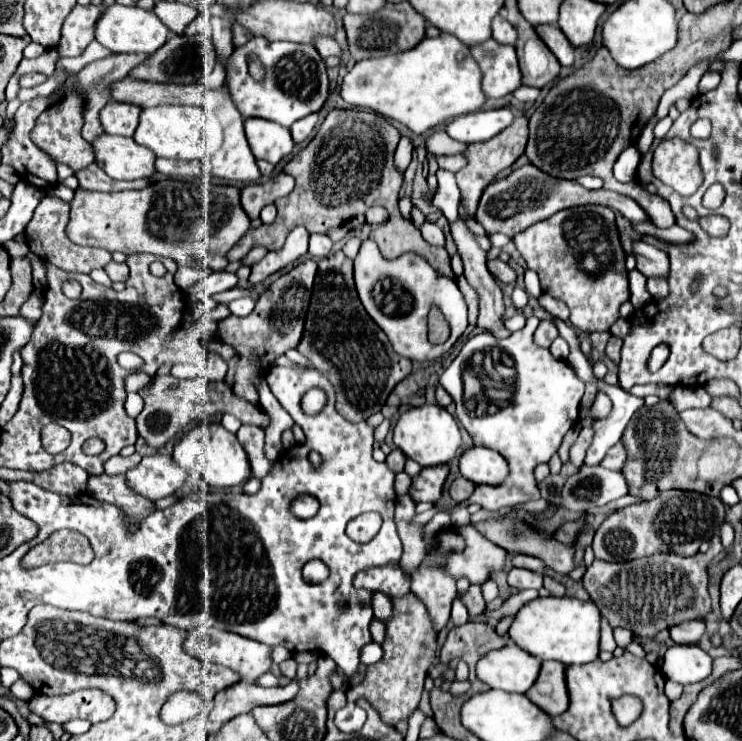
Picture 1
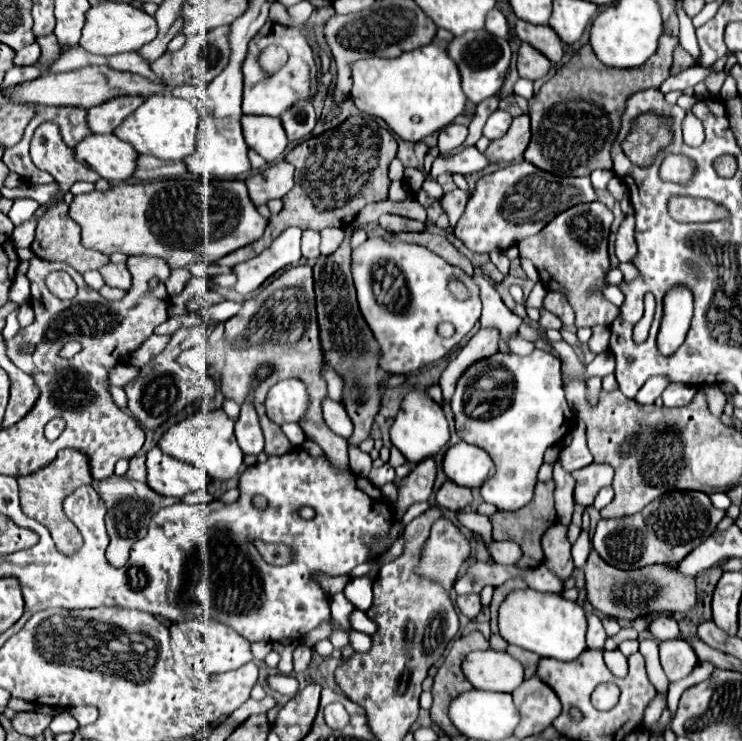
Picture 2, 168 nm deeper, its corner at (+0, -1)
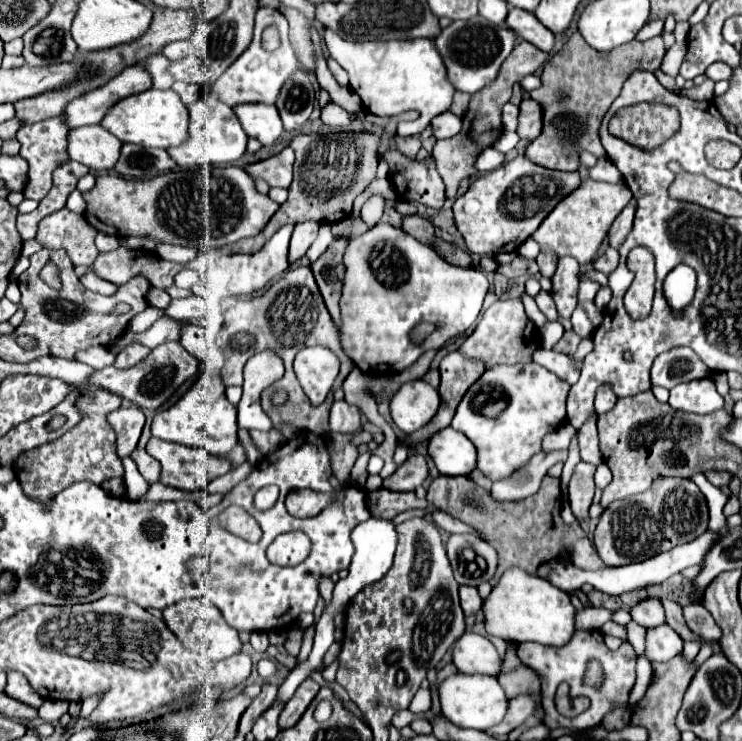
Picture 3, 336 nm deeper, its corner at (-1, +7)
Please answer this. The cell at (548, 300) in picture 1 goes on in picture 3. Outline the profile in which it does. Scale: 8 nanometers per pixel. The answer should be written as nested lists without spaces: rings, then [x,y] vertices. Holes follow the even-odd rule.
[[[561,257],[559,267],[553,275],[553,289],[551,297],[557,305],[557,311],[561,317],[571,317],[575,305],[577,305],[577,285],[579,285],[579,263],[573,257]]]

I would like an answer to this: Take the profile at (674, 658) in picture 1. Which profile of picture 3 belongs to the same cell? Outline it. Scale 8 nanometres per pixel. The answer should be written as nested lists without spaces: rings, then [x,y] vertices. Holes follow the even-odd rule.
[[[653,627],[647,629],[647,657],[649,661],[667,663],[683,651],[683,639],[669,627]]]

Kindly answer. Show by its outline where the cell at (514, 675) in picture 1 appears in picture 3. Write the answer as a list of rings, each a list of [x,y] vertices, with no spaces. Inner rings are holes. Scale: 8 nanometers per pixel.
[[[465,633],[453,649],[453,663],[461,673],[479,673],[497,677],[501,673],[501,657],[493,643],[477,633]]]

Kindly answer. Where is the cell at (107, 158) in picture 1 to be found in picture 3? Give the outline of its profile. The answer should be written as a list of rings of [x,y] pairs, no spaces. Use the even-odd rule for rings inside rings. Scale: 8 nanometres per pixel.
[[[101,125],[77,127],[69,133],[69,157],[95,171],[109,171],[121,155],[123,143]]]

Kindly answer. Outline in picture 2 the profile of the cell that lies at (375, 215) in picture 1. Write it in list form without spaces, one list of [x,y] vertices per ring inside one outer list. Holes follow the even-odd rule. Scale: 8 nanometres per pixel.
[[[382,215],[378,219],[380,227],[386,229],[388,233],[402,233],[402,231],[424,231],[424,223],[420,221],[410,221],[404,217],[394,217],[394,215]]]

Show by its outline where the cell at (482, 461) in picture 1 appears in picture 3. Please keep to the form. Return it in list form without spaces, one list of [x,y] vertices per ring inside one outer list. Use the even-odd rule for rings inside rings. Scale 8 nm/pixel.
[[[451,427],[431,437],[429,455],[443,475],[469,475],[477,469],[477,449],[461,431]]]

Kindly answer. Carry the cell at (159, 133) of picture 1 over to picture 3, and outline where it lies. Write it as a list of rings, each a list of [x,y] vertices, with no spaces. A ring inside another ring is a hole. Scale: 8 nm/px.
[[[147,89],[145,93],[131,95],[127,99],[121,99],[101,121],[101,127],[111,131],[117,139],[123,143],[135,143],[141,147],[159,147],[159,149],[169,149],[175,145],[185,143],[189,139],[187,129],[189,129],[189,113],[187,107],[183,105],[181,97],[173,89]]]

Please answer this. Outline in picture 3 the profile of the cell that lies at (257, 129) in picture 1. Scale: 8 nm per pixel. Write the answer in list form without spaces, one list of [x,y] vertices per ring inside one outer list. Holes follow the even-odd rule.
[[[251,103],[251,105],[237,105],[233,107],[233,111],[239,117],[243,131],[249,137],[255,137],[257,141],[261,141],[261,145],[265,147],[273,145],[283,133],[283,123],[279,119],[275,105]]]

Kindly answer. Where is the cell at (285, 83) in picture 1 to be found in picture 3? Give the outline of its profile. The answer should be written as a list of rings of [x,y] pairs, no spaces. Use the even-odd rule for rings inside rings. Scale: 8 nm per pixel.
[[[259,9],[257,17],[255,17],[255,37],[251,41],[251,45],[247,47],[245,55],[241,55],[241,59],[237,59],[237,63],[233,63],[233,67],[229,67],[229,71],[225,71],[225,75],[221,75],[221,79],[217,79],[217,83],[213,83],[213,91],[231,107],[239,105],[239,103],[267,103],[273,105],[281,87],[285,85],[285,79],[289,79],[289,75],[297,73],[303,69],[301,61],[297,59],[289,39],[287,39],[287,19],[273,9]],[[267,25],[275,25],[279,29],[281,35],[281,47],[277,51],[265,51],[261,47],[261,35],[263,29]]]

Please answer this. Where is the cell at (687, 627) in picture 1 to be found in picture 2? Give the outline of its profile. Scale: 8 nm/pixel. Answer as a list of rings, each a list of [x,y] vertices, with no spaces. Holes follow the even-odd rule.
[[[658,615],[656,619],[652,619],[652,623],[648,625],[648,631],[654,639],[676,639],[680,637],[680,629],[678,629],[678,623],[668,617],[668,615]]]

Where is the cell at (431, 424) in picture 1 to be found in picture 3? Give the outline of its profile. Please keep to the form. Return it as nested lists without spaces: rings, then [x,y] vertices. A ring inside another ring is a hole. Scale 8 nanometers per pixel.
[[[417,379],[401,385],[391,399],[391,417],[403,433],[415,433],[437,415],[441,397],[429,383]]]

